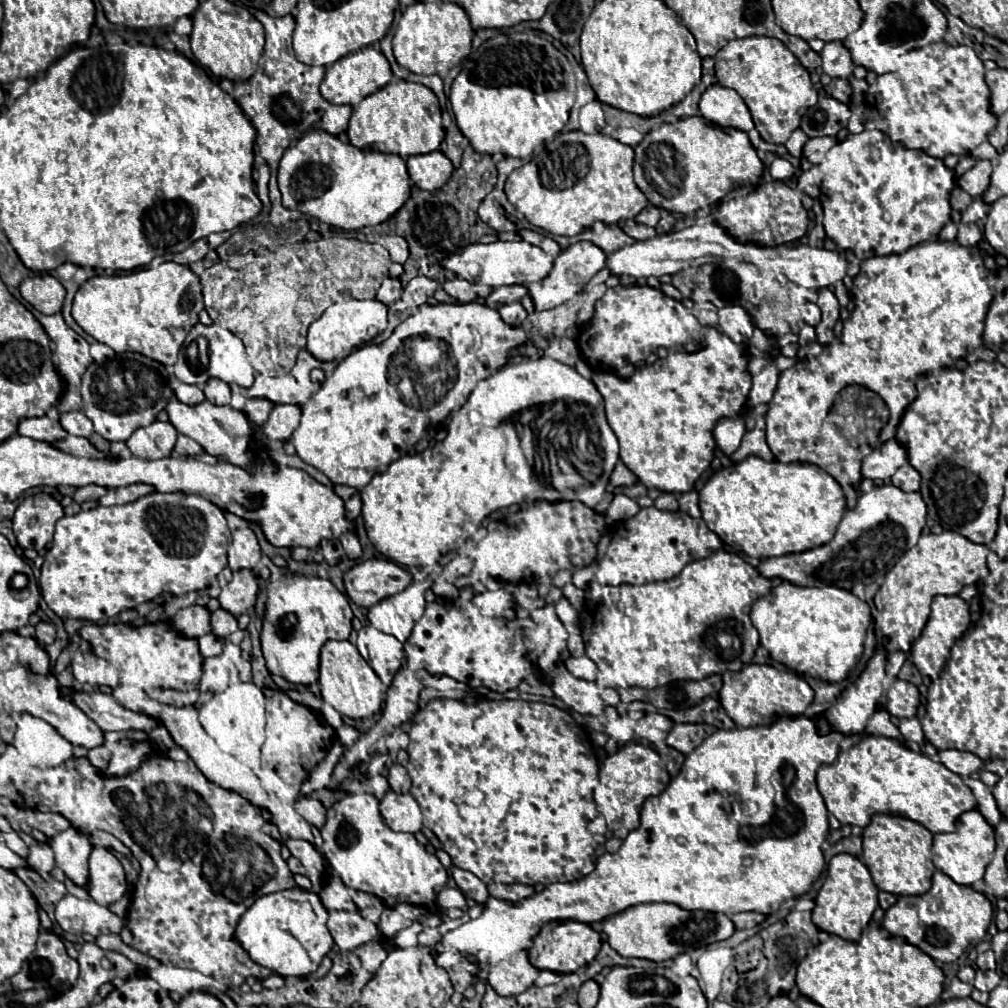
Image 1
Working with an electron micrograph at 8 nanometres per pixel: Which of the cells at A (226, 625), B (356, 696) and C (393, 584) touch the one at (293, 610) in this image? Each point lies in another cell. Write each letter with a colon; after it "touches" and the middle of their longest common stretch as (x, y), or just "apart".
A: apart
B: touches (321, 652)
C: touches (348, 597)

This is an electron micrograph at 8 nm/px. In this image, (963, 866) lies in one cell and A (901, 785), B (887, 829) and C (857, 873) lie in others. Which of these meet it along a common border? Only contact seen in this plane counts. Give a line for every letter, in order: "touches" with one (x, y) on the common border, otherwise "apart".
A: touches (956, 822)
B: touches (932, 853)
C: apart

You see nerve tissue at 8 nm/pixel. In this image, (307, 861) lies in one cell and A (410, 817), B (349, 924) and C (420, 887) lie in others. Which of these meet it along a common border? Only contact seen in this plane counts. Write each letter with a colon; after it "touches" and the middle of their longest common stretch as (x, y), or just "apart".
A: apart
B: apart
C: touches (323, 857)

